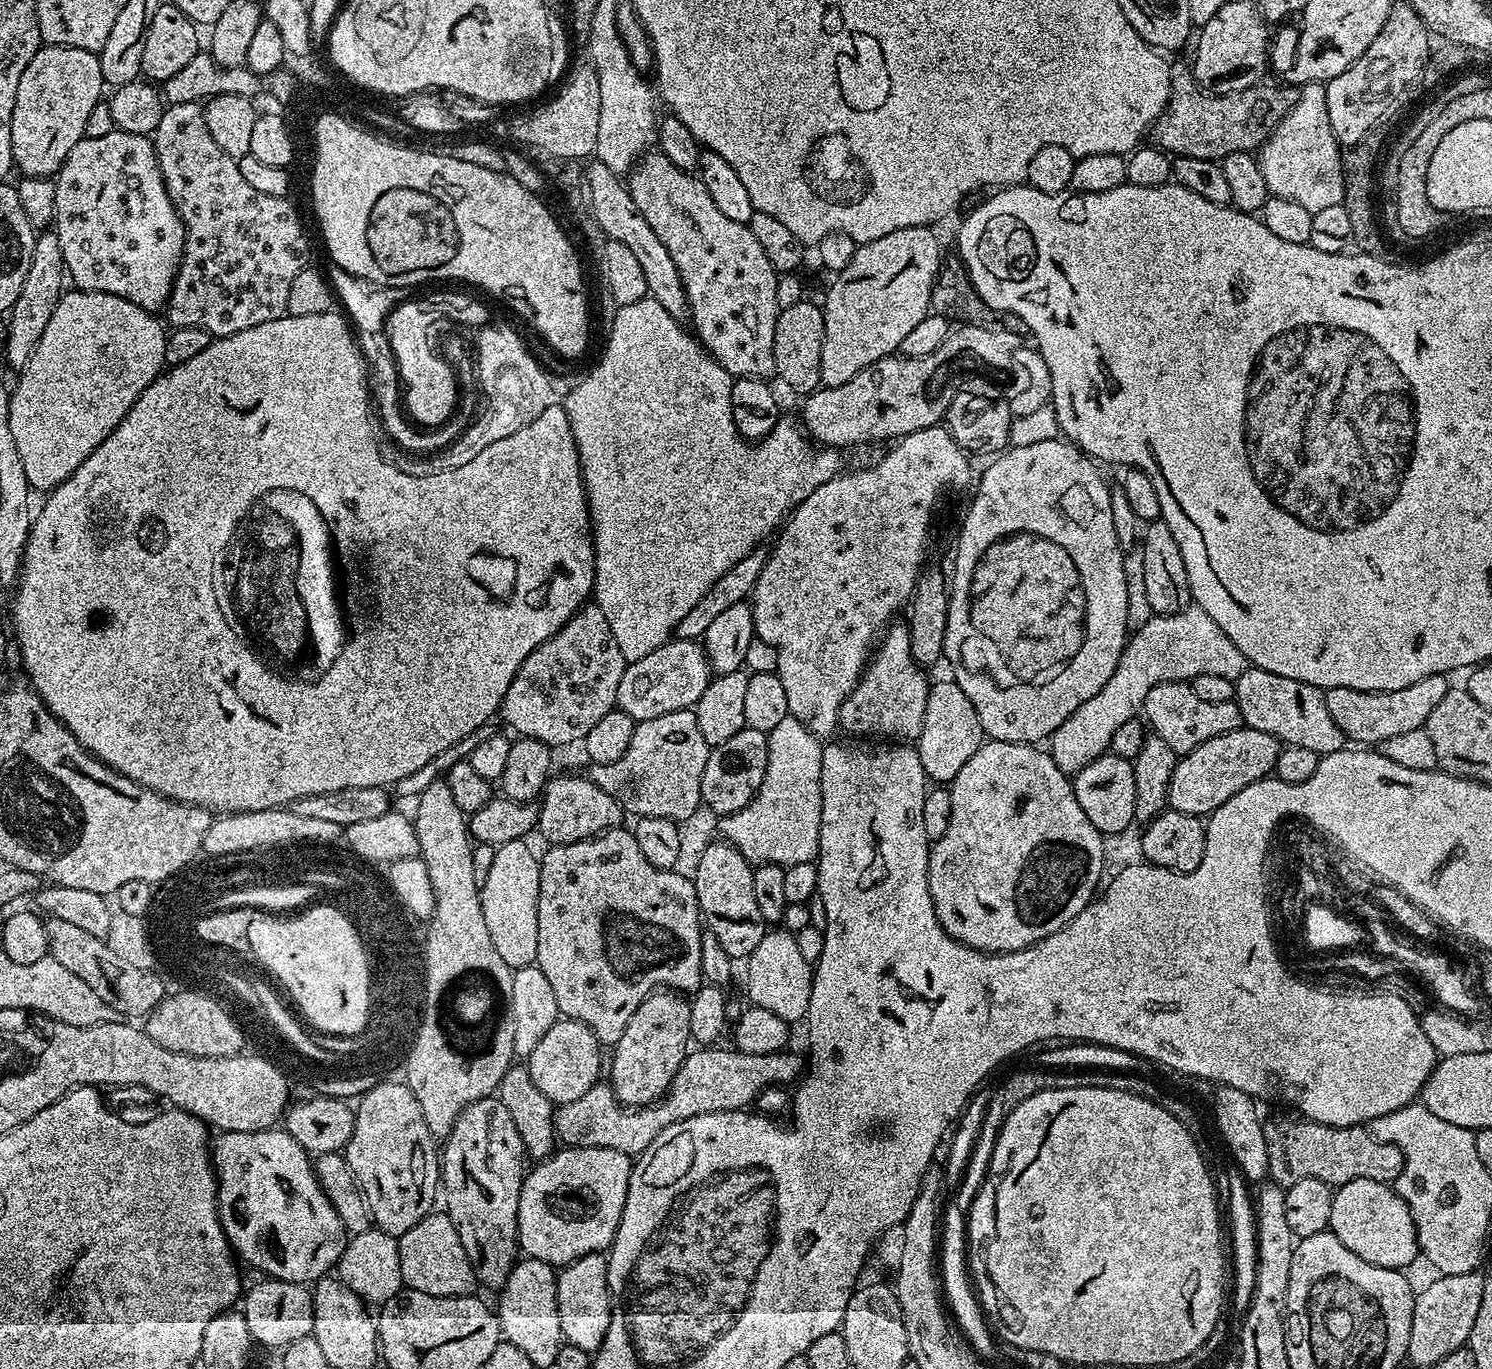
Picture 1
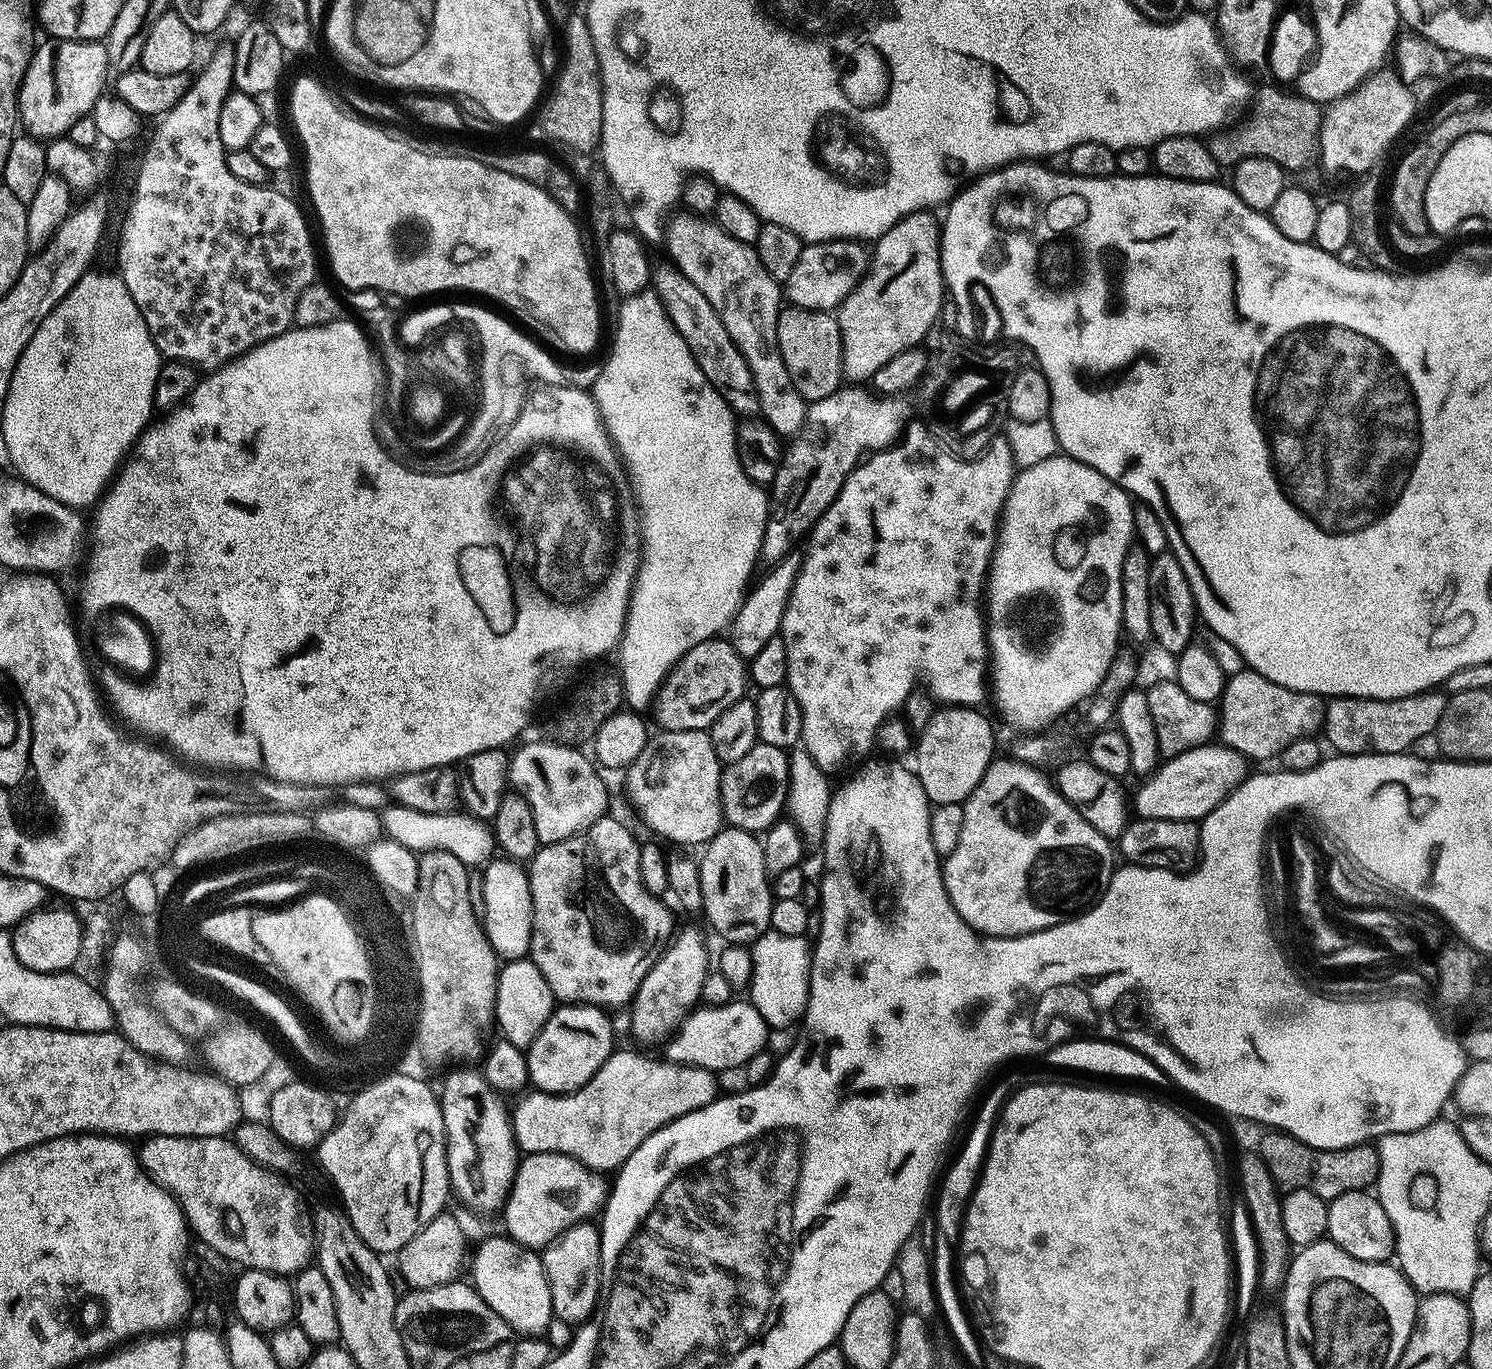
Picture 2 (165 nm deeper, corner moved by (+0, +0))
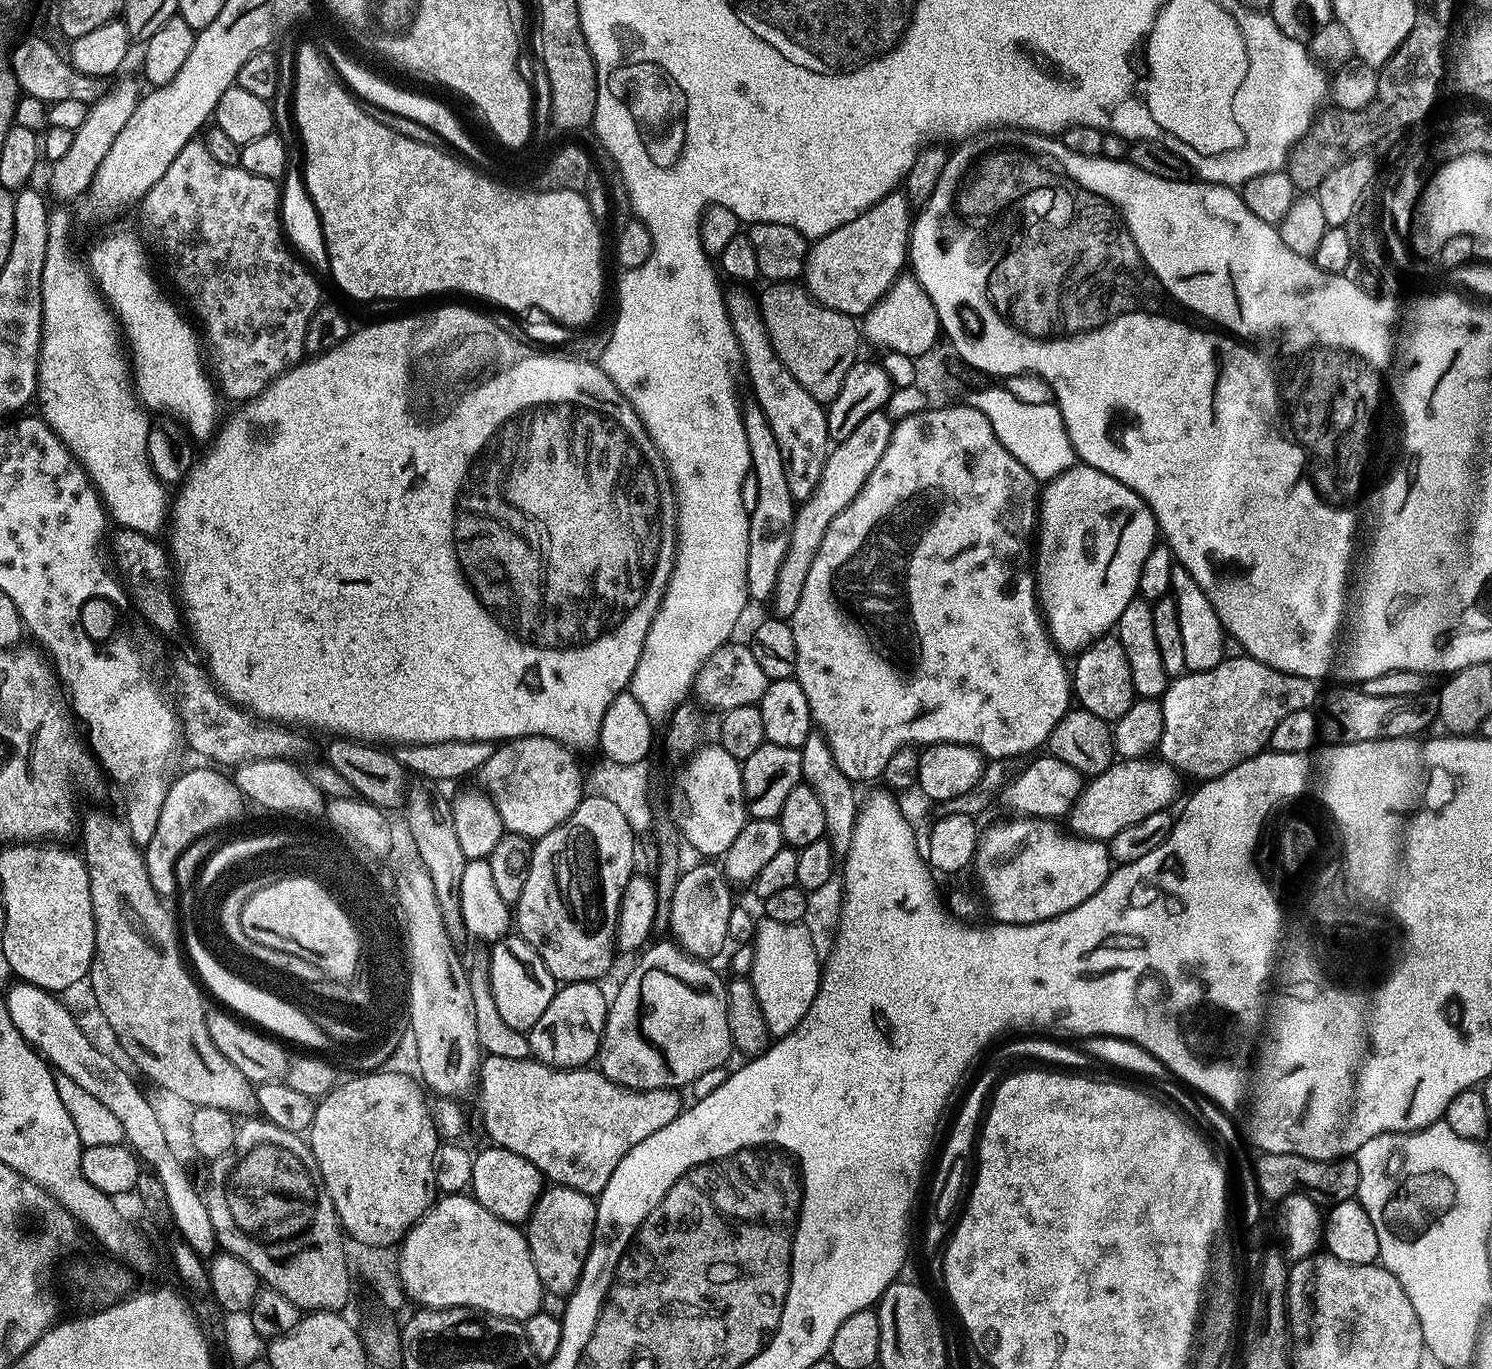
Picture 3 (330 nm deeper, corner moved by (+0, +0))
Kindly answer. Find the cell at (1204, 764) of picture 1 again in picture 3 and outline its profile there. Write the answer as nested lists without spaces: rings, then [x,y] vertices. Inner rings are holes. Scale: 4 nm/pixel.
[[[1163,758],[1117,759],[1102,774],[1085,783],[1081,796],[1066,817],[1067,827],[1085,840],[1112,840],[1118,830],[1126,830],[1126,826],[1134,826],[1134,822],[1142,822],[1150,814],[1171,809],[1180,792],[1180,778],[1181,773]]]

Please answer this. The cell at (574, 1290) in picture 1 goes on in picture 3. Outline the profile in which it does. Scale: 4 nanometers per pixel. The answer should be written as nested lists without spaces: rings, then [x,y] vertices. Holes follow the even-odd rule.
[[[550,1186],[541,1193],[541,1200],[527,1225],[526,1235],[530,1258],[534,1258],[534,1270],[538,1270],[538,1278],[545,1292],[565,1298],[572,1295],[582,1278],[595,1229],[596,1200],[593,1197],[563,1186]]]

